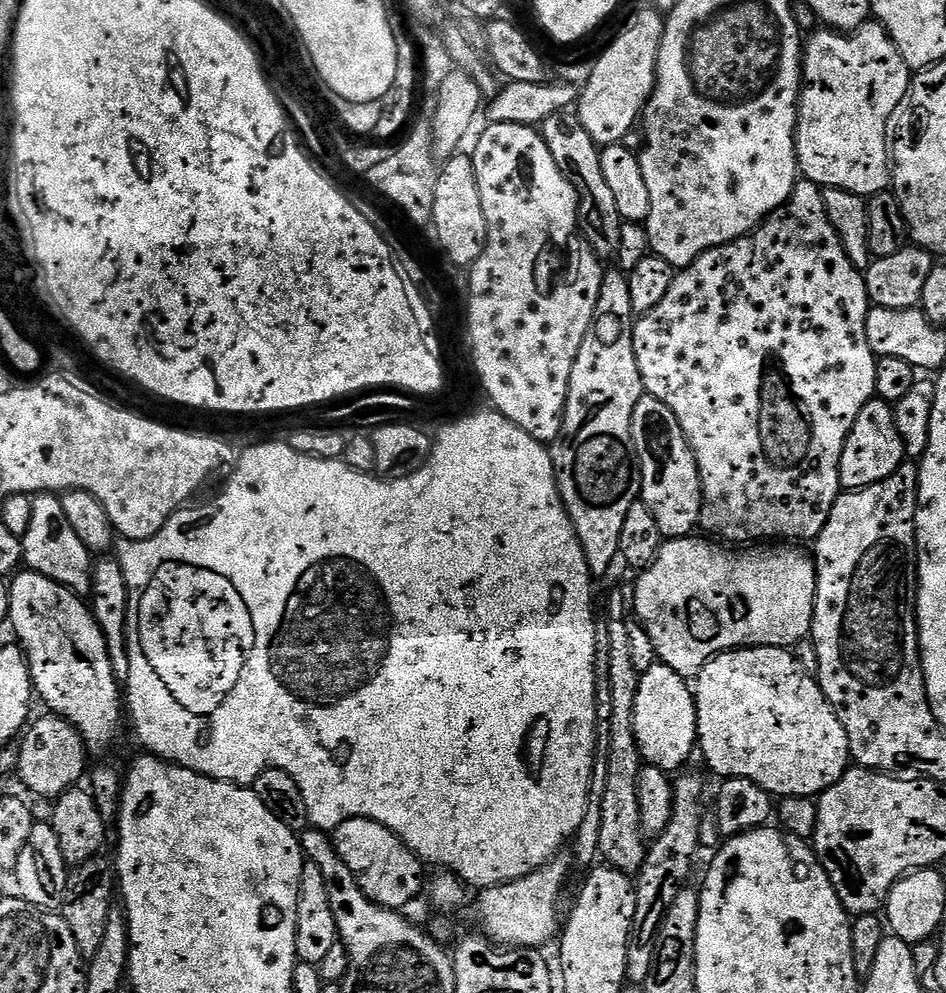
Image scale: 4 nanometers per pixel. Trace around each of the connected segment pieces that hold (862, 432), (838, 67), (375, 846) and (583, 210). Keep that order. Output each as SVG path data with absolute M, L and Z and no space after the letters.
M873 398L866 402L866 406L862 406L846 438L840 463L841 489L857 492L860 488L874 486L895 474L905 460L902 434L898 434L898 426L894 426L892 405L887 404L885 400Z
M869 22L854 32L847 34L835 30L817 30L807 37L802 48L802 87L800 90L800 106L796 117L796 163L803 179L812 180L819 184L821 189L837 188L850 190L854 194L865 198L885 191L890 184L890 132L888 136L888 123L896 111L901 111L906 97L910 91L910 70L898 54L898 46L890 38L890 34L878 22Z
M347 820L331 833L336 853L350 866L362 894L383 908L407 909L407 904L420 892L422 861L386 826L373 820Z
M572 110L546 118L542 126L542 135L550 154L554 154L554 162L558 162L558 170L562 170L566 182L574 186L578 201L576 218L585 242L591 246L592 251L600 257L601 261L615 261L620 255L622 221L610 185L602 175L601 145L596 144L594 138L590 138L590 134L586 134L586 126L582 126L579 116Z

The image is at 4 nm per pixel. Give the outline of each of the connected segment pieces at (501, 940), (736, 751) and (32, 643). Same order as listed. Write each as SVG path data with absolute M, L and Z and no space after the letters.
M557 858L544 864L536 872L511 880L493 888L485 888L476 900L476 916L480 919L479 931L497 946L508 948L543 949L557 939L562 928L560 895L568 880L568 871L574 868L571 859Z
M734 648L730 652L719 652L694 680L694 695L696 698L696 735L698 737L699 755L704 755L708 768L719 778L746 778L758 786L762 786L776 798L785 796L819 797L830 786L842 779L850 767L850 753L846 730L833 710L832 703L824 697L820 689L819 679L800 665L800 661L787 648Z
M21 570L8 584L7 623L12 624L15 639L28 657L32 686L35 695L44 699L45 709L73 724L89 753L110 751L124 724L126 728L126 700L91 607L66 586Z

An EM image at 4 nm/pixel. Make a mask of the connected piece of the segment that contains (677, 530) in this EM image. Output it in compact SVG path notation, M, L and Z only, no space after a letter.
M644 395L634 406L632 419L632 437L636 447L636 457L640 459L640 495L642 502L654 514L658 521L658 530L665 538L679 538L687 536L700 523L700 506L704 502L704 490L700 486L700 471L692 453L692 447L684 436L678 418L658 398Z

